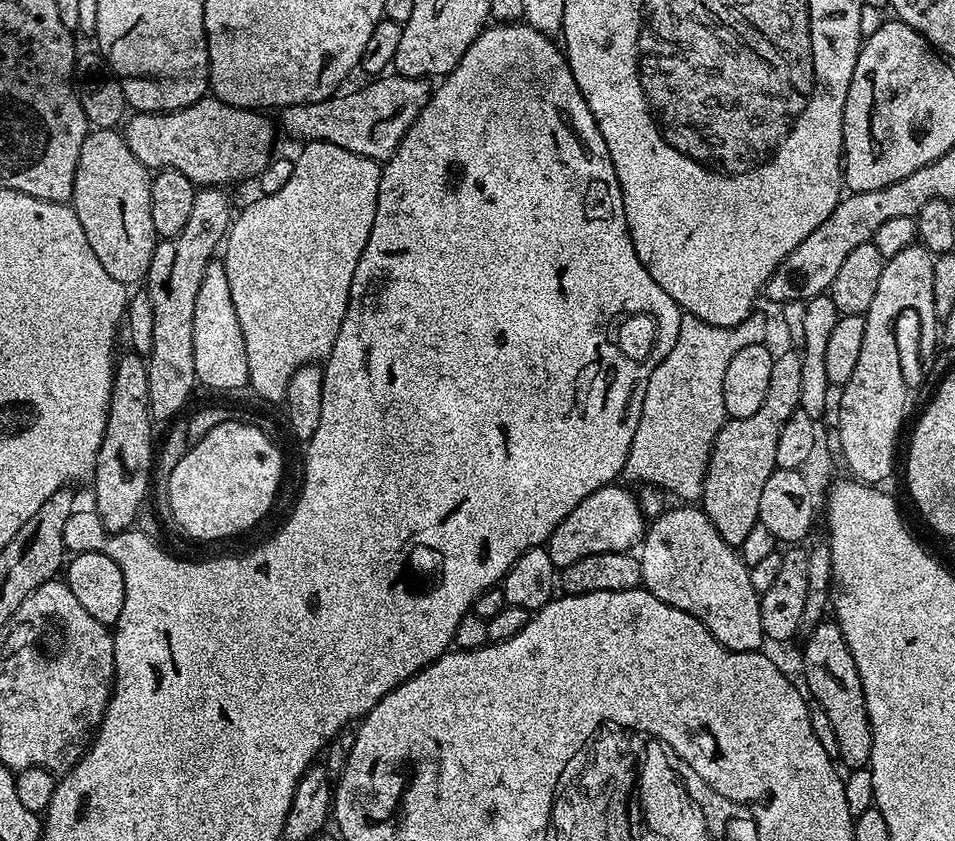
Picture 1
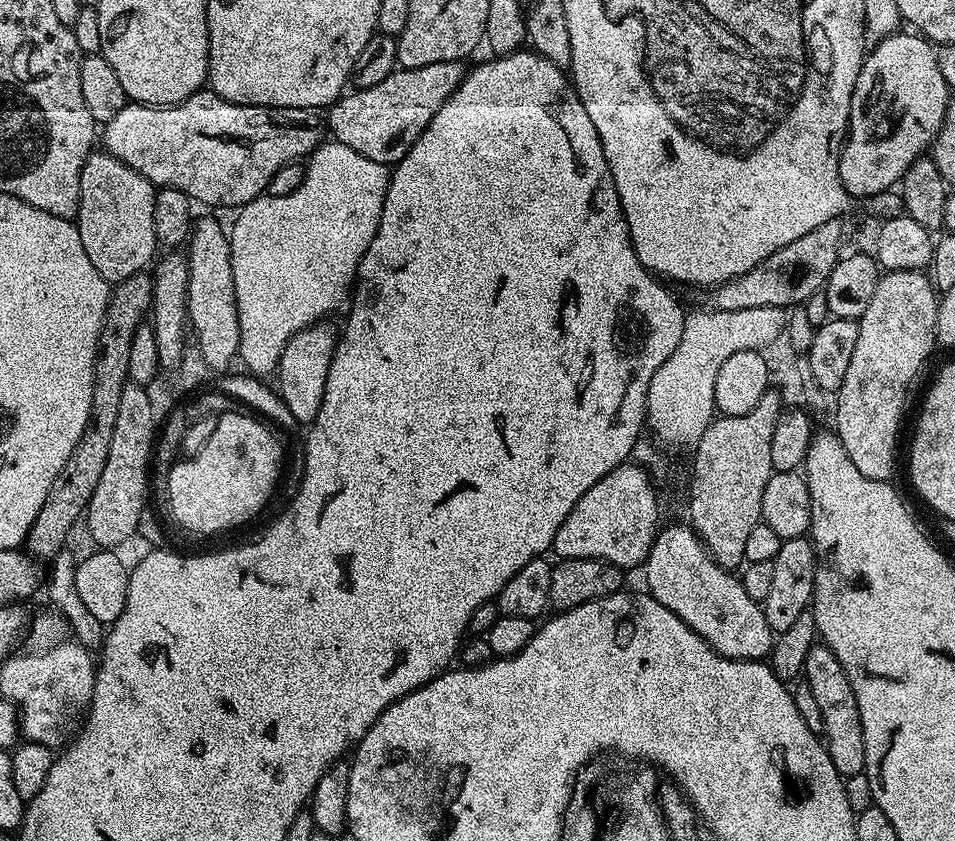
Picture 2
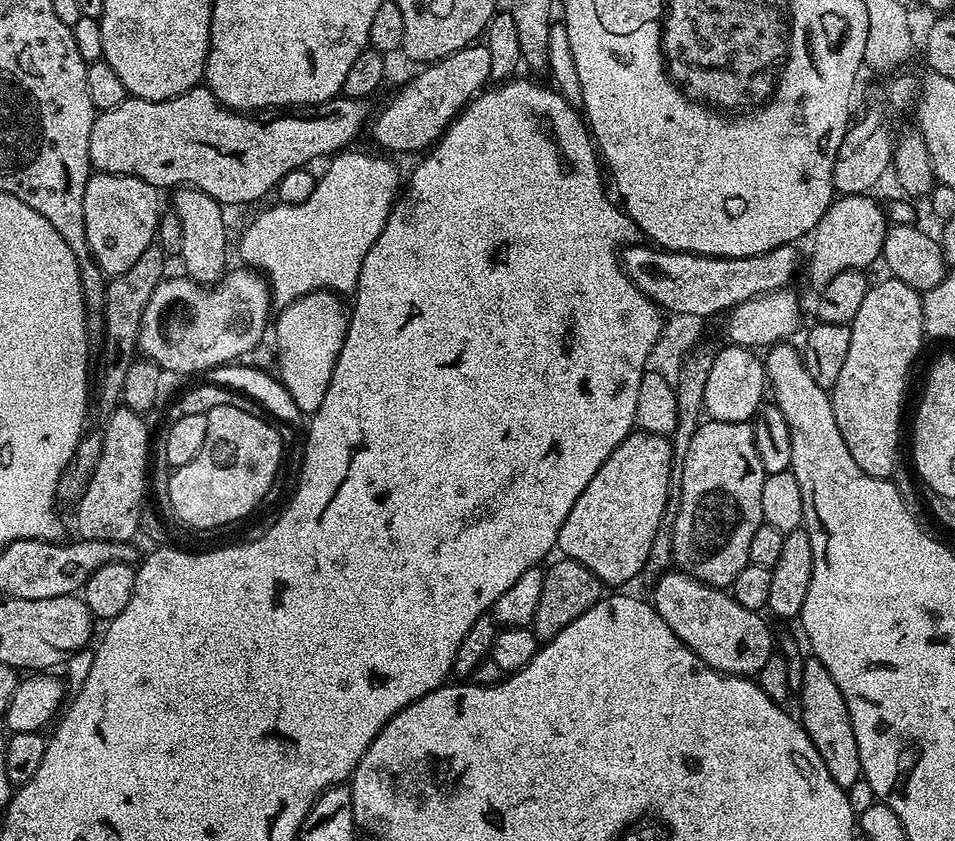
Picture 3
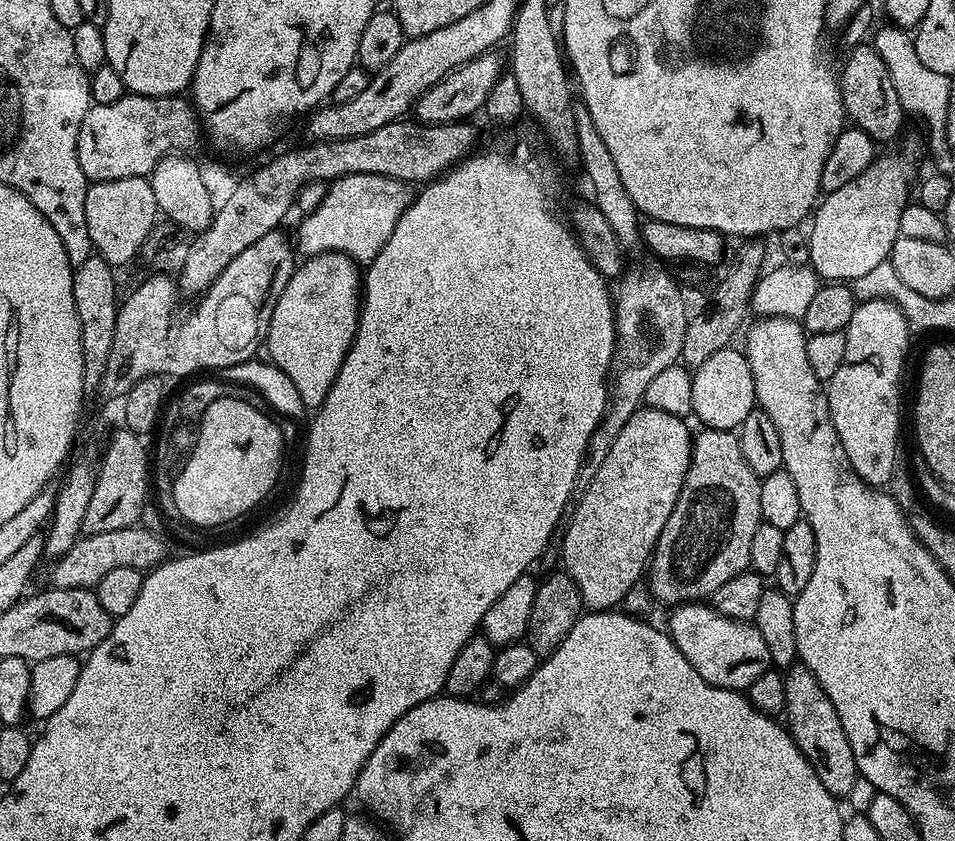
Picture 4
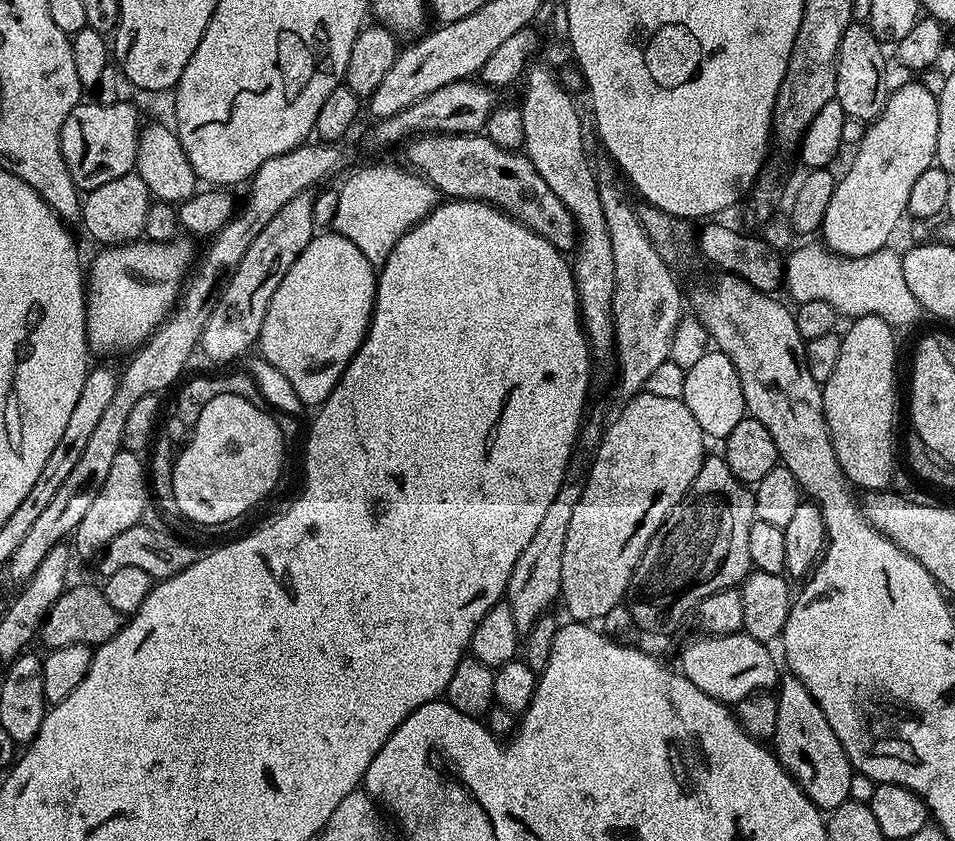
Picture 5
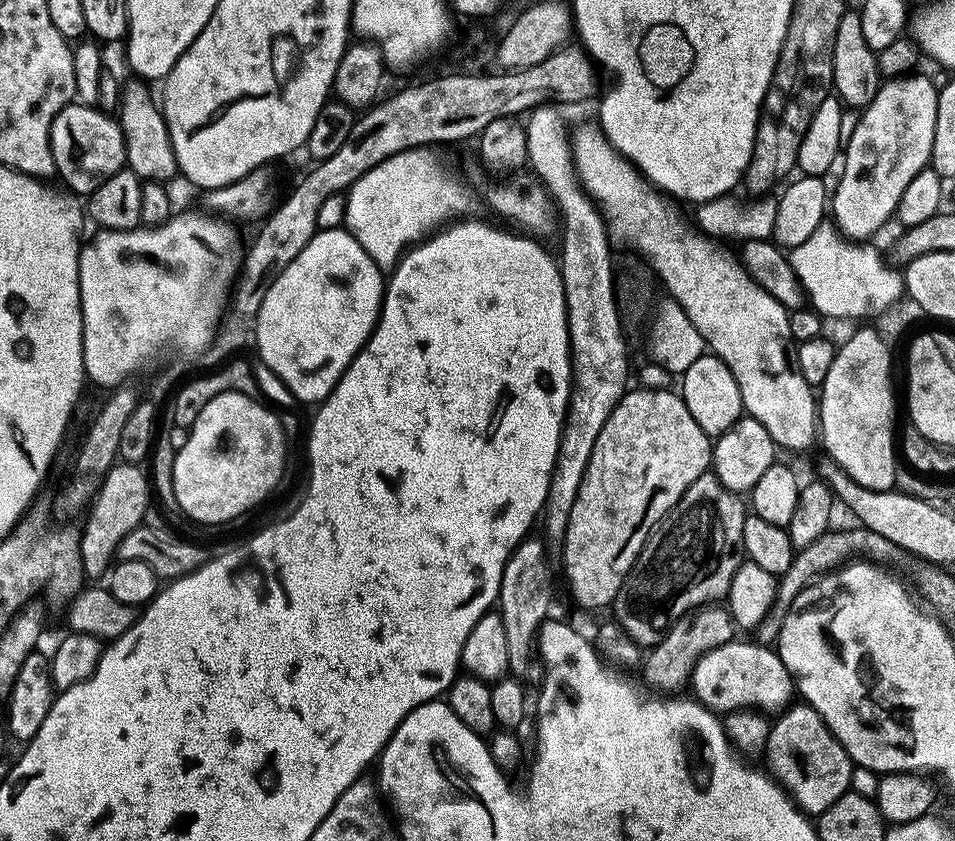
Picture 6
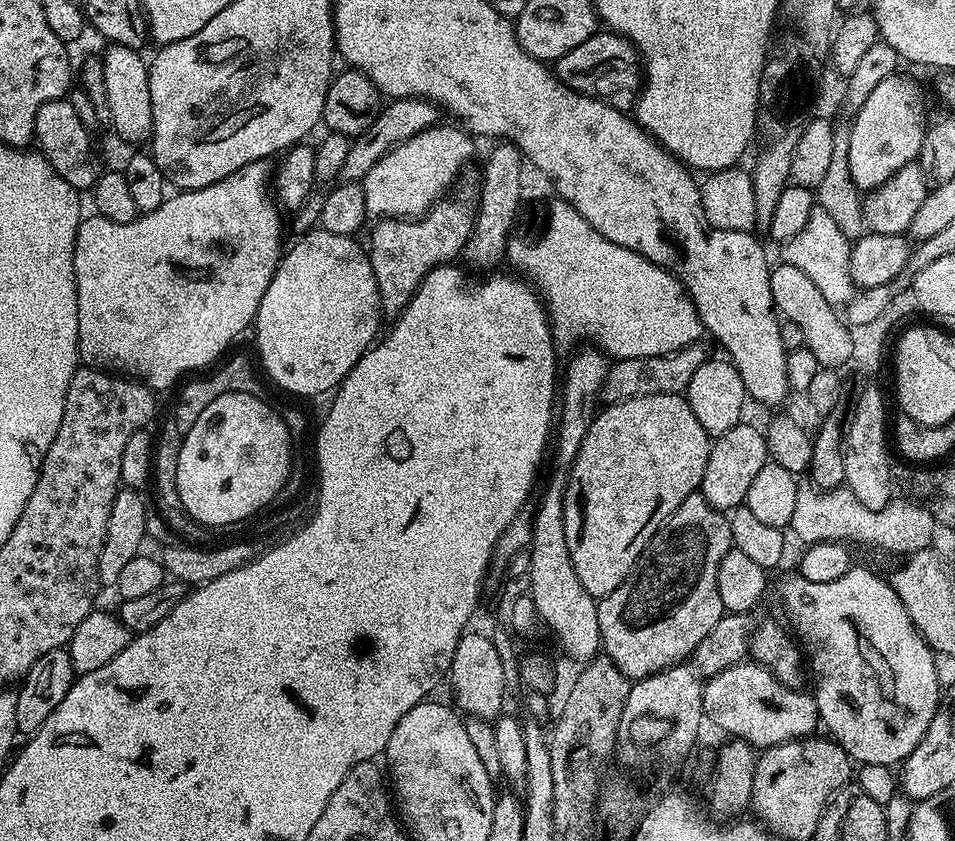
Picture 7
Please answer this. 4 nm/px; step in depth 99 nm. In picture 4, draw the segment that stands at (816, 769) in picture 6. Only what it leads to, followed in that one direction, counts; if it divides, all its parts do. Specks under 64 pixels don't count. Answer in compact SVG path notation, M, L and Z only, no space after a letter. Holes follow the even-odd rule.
M799 662L783 673L785 684L785 706L783 715L790 729L798 750L814 766L814 774L837 798L846 798L850 794L850 786L854 786L857 778L854 750L850 750L850 742L846 738L846 730L842 730L842 722L838 722L838 714L834 710L834 702L826 698L826 690L814 678L814 674L805 664Z

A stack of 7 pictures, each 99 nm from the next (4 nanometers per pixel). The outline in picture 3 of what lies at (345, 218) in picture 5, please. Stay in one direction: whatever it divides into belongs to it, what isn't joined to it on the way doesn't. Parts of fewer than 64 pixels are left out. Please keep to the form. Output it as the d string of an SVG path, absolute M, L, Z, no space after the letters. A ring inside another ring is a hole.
M341 150L327 161L328 169L323 173L319 173L316 185L314 186L314 194L310 194L310 198L306 202L298 202L297 204L281 204L273 203L273 208L264 208L248 225L244 228L244 233L240 236L240 256L247 267L261 273L268 282L269 289L272 293L272 303L276 306L293 304L298 298L302 298L306 294L317 290L331 290L337 294L355 293L356 283L358 282L358 274L362 270L362 258L366 258L366 250L370 250L370 246L378 238L378 234L382 234L382 230L386 226L386 218L392 213L392 205L398 199L398 193L402 188L402 176L400 180L400 172L391 164L383 155L367 156L364 152L352 152L353 150Z

